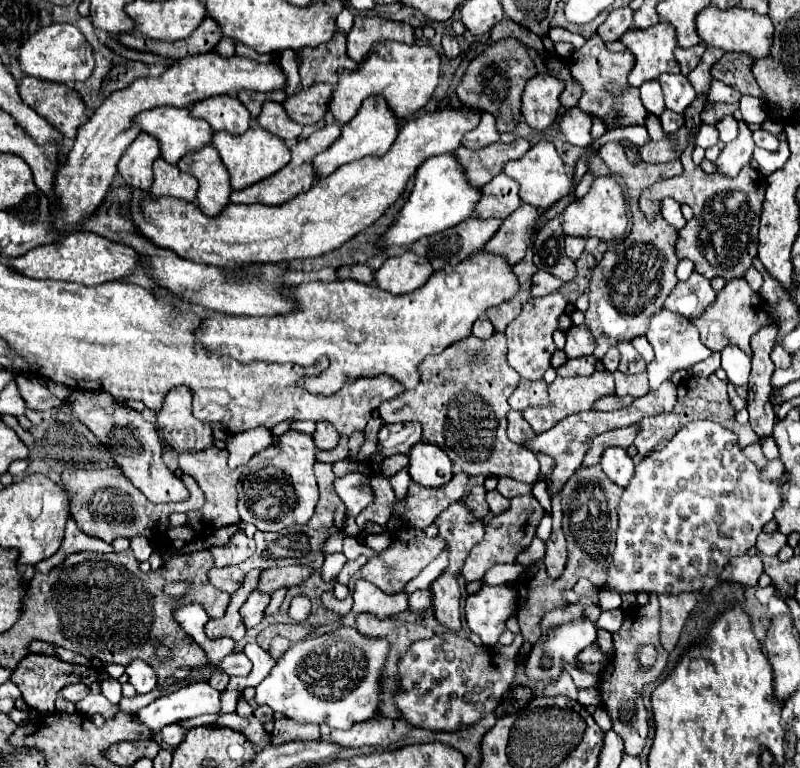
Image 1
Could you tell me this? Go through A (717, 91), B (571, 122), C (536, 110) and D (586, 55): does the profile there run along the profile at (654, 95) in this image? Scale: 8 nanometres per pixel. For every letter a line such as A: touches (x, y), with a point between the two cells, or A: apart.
A: apart
B: apart
C: apart
D: touches (641, 101)

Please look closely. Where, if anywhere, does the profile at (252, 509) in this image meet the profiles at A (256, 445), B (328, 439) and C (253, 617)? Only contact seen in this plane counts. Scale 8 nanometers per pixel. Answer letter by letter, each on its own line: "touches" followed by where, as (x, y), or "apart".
A: touches (256, 453)
B: touches (314, 443)
C: apart

